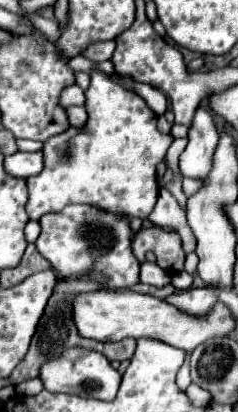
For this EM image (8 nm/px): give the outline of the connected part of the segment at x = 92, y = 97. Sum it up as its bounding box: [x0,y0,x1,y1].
[27,55,173,221]

